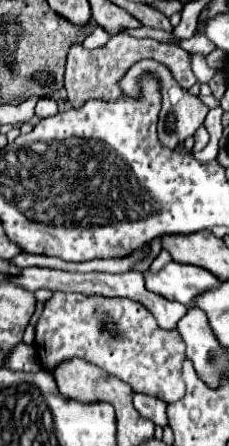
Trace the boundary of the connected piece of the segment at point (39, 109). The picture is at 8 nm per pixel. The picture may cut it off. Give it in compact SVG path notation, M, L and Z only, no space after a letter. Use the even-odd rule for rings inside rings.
M43 97L43 99L39 99L39 101L37 101L37 107L35 107L35 115L37 115L37 117L45 119L45 117L55 115L55 113L57 113L57 103L55 103L53 99Z

